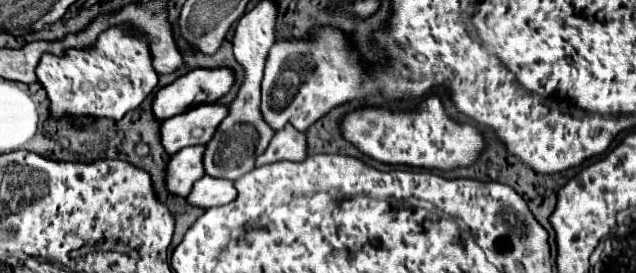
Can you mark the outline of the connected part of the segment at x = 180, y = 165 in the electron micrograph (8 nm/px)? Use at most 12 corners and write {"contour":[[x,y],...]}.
{"contour":[[206,145],[178,151],[166,169],[170,193],[186,197],[204,175]]}

